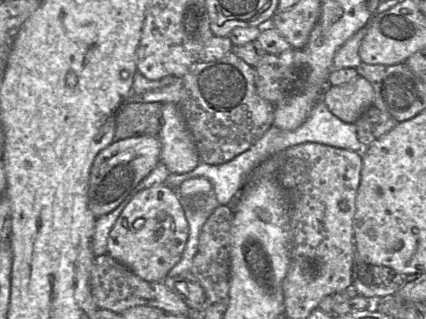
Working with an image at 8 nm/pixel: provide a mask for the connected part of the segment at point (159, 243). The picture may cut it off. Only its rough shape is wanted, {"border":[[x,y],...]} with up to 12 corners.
{"border":[[165,183],[136,193],[107,253],[160,282],[181,259],[188,222]]}

